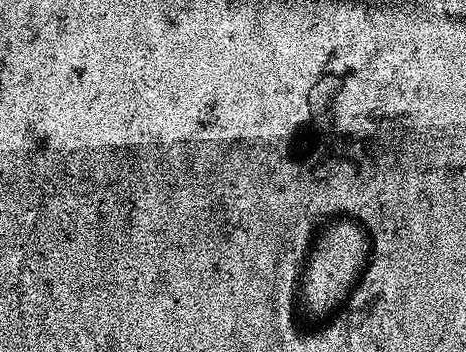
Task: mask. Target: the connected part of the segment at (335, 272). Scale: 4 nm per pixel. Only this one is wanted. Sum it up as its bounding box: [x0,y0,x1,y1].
[300,219,369,313]

